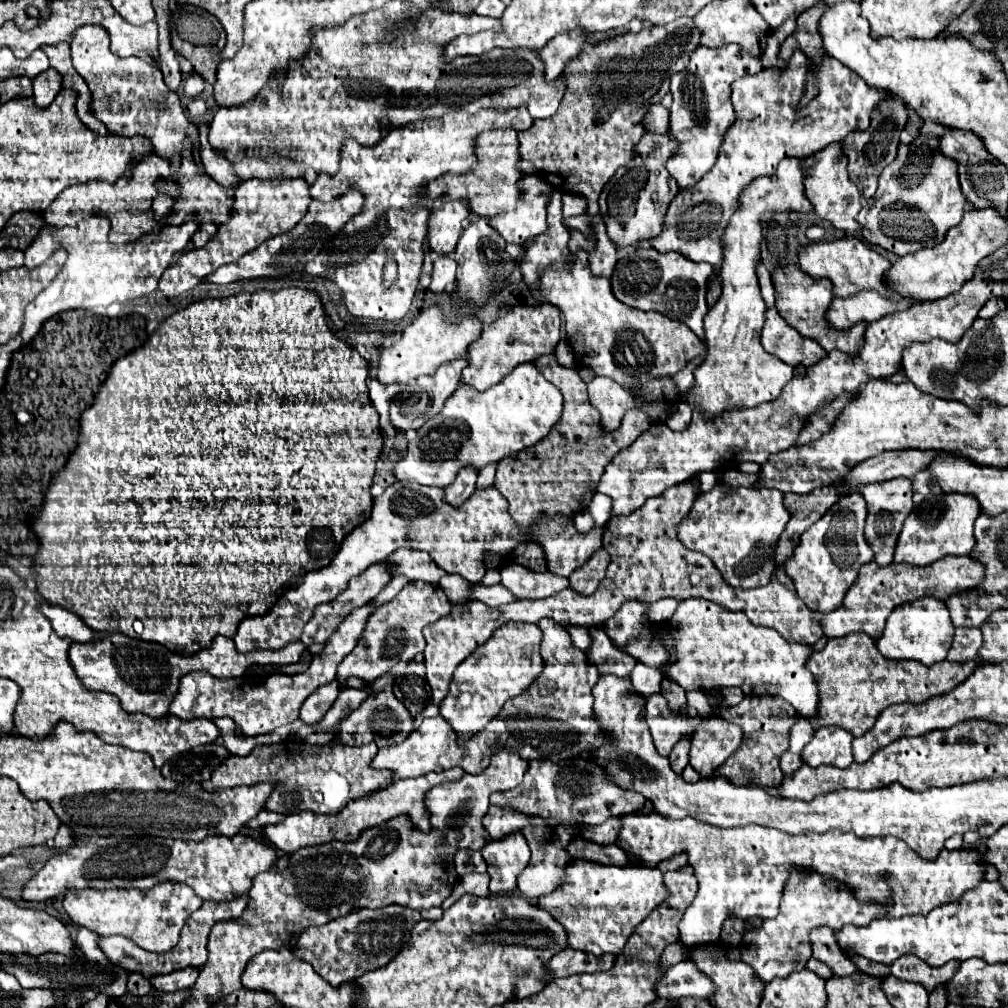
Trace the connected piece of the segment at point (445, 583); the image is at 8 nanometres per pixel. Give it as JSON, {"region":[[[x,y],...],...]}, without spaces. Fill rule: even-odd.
{"region":[[[444,575],[440,579],[440,587],[444,589],[450,603],[464,603],[468,599],[468,581],[460,579],[460,575]]]}

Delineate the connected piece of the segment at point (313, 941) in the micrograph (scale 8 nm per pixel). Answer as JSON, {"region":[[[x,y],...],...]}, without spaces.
{"region":[[[388,905],[380,909],[360,909],[352,911],[324,927],[308,927],[294,947],[294,955],[308,961],[318,975],[322,975],[332,987],[340,987],[342,983],[354,981],[364,971],[374,971],[388,965],[398,953],[400,947],[410,939],[412,925],[420,919],[440,919],[442,909],[424,909],[412,911],[400,905]]]}

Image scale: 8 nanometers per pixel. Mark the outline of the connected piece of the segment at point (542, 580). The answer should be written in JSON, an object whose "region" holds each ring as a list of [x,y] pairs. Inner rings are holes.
{"region":[[[508,561],[500,571],[502,571],[502,585],[508,587],[520,599],[546,599],[568,587],[566,577],[552,575],[550,571],[534,573],[514,561]]]}

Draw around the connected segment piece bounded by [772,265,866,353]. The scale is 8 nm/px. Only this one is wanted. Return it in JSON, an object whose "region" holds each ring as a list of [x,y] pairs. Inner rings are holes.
{"region":[[[786,265],[786,267],[776,267],[774,269],[772,281],[774,281],[774,287],[776,287],[776,309],[788,325],[792,325],[796,331],[804,333],[804,337],[816,339],[826,351],[840,349],[844,353],[856,353],[860,349],[860,343],[864,341],[866,323],[858,323],[848,331],[836,331],[836,329],[828,327],[826,311],[832,303],[832,283],[830,283],[830,279],[810,279],[810,275],[806,275],[802,269],[798,269],[794,265]]]}

